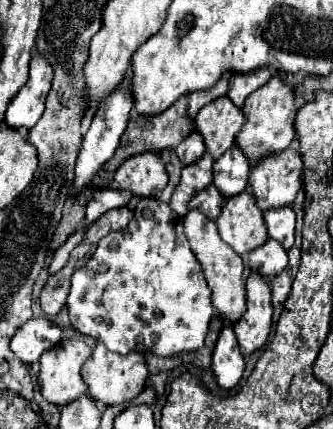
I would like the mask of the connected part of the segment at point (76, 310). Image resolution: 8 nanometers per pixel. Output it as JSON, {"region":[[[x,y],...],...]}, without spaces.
{"region":[[[141,198],[129,226],[101,238],[91,260],[71,276],[67,310],[71,326],[77,332],[105,344],[107,350],[121,356],[129,352],[153,352],[155,356],[195,352],[203,346],[215,312],[201,266],[183,234],[183,220],[169,210],[169,204],[157,198]]]}

